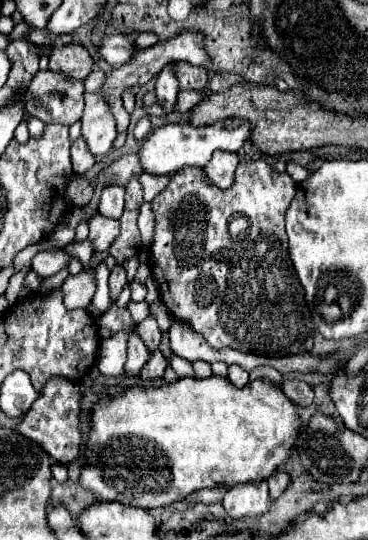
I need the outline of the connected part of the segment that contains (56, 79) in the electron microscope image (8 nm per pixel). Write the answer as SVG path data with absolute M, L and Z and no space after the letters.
M36 72L28 90L26 90L26 112L30 116L36 116L38 120L42 120L44 124L74 124L76 120L80 120L82 116L82 108L84 108L84 82L80 80L72 80L68 76L62 76L60 72Z

